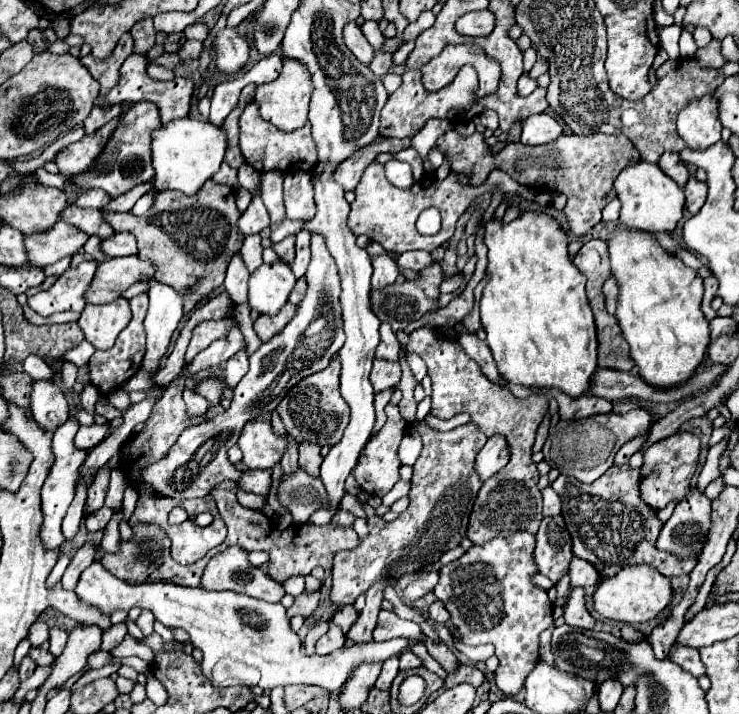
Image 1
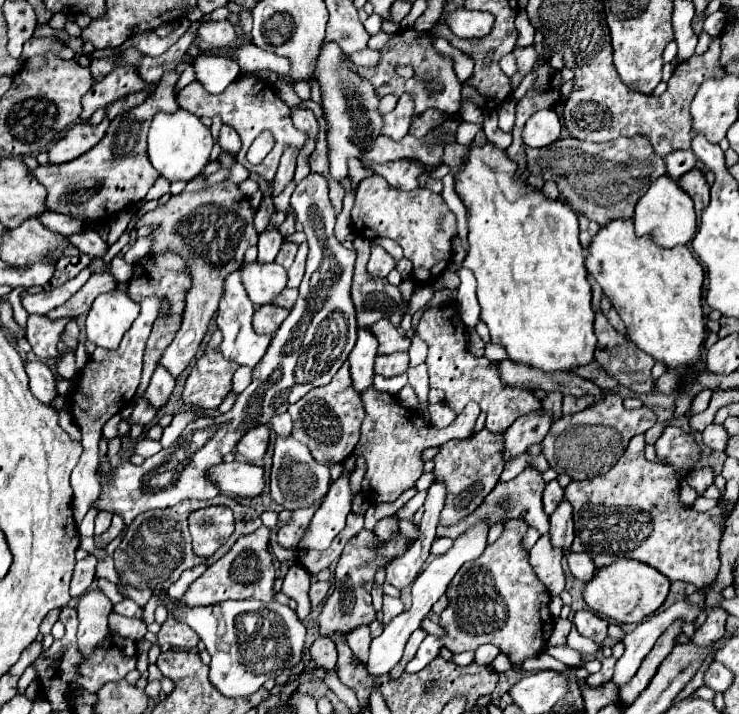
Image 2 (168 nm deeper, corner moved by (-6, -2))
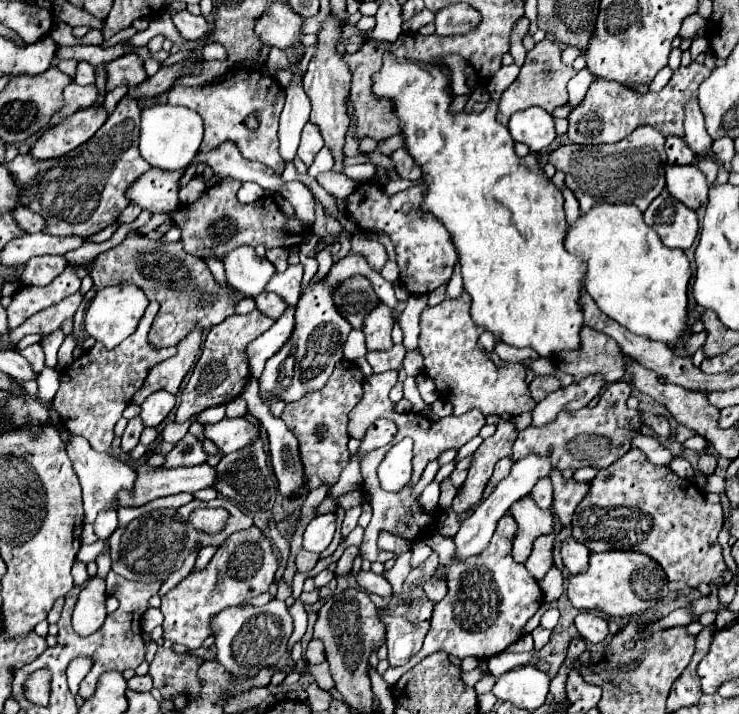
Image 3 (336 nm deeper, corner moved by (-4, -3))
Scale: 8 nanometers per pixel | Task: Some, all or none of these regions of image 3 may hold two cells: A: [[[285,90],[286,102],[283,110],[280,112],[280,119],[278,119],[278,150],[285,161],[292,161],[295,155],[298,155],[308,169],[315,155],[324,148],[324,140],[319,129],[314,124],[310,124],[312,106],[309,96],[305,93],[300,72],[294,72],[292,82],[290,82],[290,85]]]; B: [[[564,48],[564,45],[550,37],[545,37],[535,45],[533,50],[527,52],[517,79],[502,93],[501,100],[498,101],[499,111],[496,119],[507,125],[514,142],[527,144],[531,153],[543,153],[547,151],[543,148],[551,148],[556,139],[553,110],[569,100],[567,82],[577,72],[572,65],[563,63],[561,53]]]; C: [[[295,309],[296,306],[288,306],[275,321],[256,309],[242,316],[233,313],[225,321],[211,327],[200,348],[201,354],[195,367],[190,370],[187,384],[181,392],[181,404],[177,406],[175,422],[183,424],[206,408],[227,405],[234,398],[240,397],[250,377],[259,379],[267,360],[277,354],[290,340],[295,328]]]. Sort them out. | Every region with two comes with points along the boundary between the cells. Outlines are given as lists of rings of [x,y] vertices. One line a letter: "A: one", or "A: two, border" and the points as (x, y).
A: two, border (309, 123), (301, 130), (297, 154)
B: two, border (551, 113), (538, 105), (530, 105), (526, 108), (518, 109), (507, 120), (506, 124)
C: two, border (274, 321), (270, 327), (246, 346), (245, 352), (252, 376)

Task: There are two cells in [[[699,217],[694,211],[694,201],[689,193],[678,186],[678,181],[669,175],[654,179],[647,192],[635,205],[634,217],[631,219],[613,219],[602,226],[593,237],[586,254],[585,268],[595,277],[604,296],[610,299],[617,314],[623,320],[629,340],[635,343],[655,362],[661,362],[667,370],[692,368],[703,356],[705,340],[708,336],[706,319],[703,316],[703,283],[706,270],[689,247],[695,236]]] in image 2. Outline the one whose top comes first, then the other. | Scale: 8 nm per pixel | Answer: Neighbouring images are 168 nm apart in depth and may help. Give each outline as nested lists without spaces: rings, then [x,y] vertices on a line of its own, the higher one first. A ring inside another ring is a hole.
[[[667,174],[654,179],[647,192],[639,198],[632,219],[637,236],[649,237],[657,245],[668,249],[689,245],[695,236],[699,222],[699,217],[694,211],[692,197],[681,186],[678,186],[678,181],[670,179]]]
[[[613,219],[602,226],[593,237],[586,254],[585,268],[588,274],[595,277],[601,286],[604,296],[610,299],[617,314],[623,320],[629,340],[635,343],[655,362],[661,362],[667,370],[680,370],[682,367],[692,368],[703,356],[705,340],[708,336],[706,319],[703,316],[703,283],[706,270],[698,261],[689,245],[668,249],[654,243],[646,236],[637,236],[633,219]]]

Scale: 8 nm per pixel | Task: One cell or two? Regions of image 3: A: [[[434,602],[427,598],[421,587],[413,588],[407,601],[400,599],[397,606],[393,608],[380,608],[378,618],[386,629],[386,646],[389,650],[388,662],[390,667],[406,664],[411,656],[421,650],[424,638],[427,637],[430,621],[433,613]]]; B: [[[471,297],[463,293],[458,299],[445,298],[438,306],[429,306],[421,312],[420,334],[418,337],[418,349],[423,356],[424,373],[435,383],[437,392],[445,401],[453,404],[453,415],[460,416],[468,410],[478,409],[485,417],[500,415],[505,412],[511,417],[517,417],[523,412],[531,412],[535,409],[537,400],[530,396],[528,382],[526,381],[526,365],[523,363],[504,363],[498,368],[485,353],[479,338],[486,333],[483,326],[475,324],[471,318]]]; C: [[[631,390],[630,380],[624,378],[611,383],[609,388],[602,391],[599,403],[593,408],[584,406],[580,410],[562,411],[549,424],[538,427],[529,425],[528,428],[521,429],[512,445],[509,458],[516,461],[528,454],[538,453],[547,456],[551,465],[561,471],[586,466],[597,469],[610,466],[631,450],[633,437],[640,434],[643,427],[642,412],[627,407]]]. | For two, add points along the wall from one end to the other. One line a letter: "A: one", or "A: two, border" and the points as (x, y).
A: one
B: one
C: one

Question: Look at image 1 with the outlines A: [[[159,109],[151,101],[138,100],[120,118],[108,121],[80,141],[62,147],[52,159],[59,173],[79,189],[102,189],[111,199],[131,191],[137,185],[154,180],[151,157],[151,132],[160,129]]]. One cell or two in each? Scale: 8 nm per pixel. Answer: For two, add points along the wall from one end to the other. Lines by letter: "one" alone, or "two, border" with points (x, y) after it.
A: two, border (119, 118), (94, 162), (85, 171), (66, 176)

